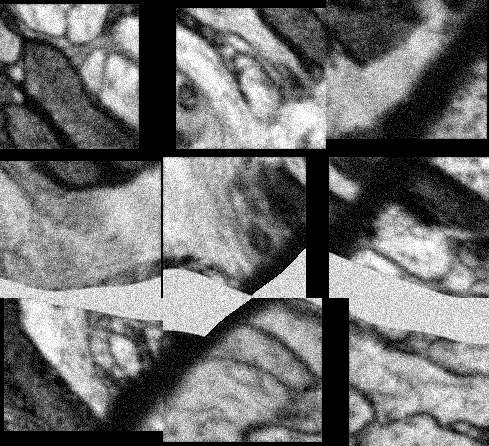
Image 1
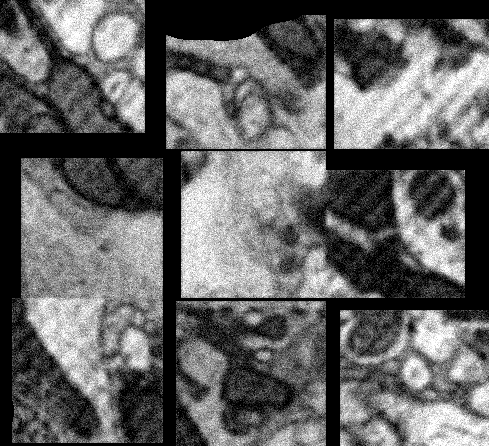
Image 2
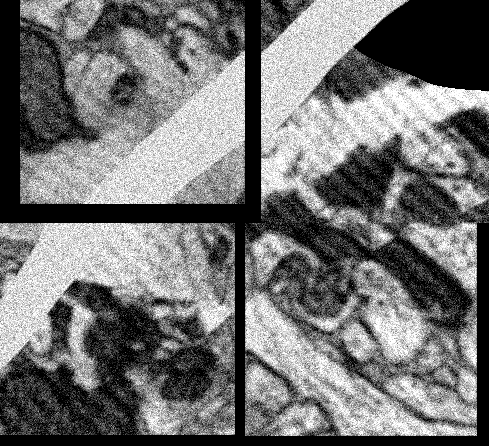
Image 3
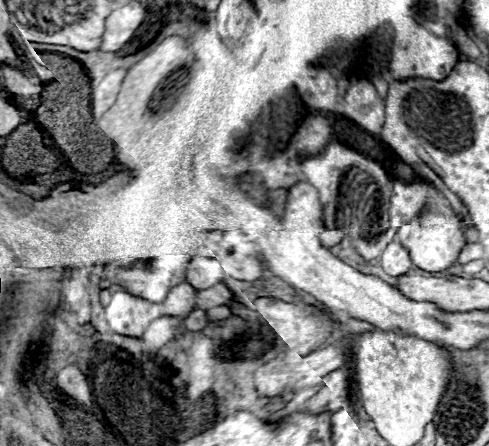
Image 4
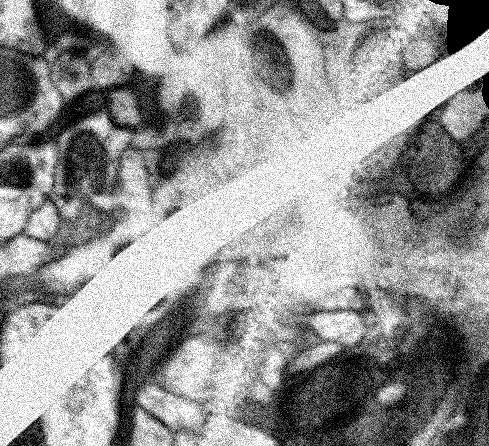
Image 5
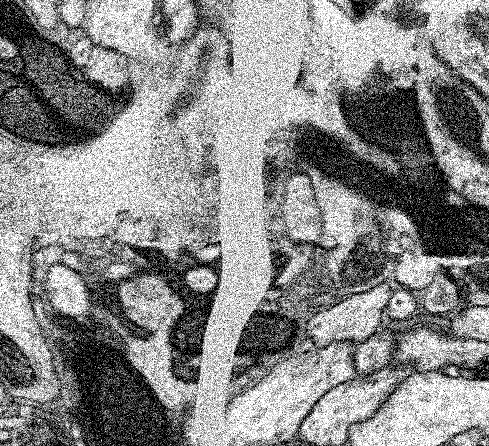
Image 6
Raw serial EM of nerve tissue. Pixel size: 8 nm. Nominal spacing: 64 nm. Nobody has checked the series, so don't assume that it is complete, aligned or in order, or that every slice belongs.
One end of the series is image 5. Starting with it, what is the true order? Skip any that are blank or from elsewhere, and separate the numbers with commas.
5, 4, 3, 1, 2, 6

